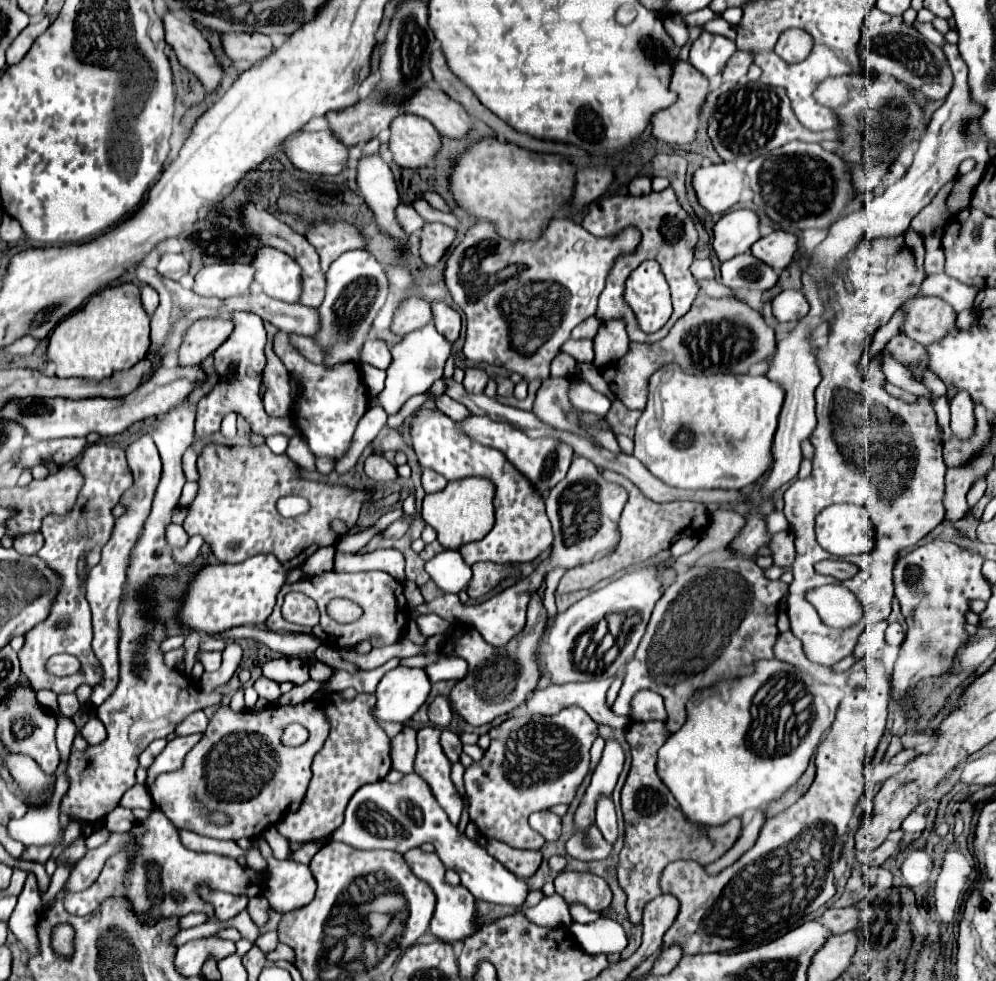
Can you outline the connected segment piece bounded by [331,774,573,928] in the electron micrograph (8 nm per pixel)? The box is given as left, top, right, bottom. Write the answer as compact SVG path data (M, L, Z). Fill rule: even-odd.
M407 774L401 782L389 784L387 780L379 780L375 784L361 786L355 796L349 800L345 810L345 822L339 826L337 832L331 834L331 840L339 840L343 844L349 844L359 850L377 850L377 848L389 848L395 852L407 852L409 848L421 846L423 842L433 842L435 850L441 858L441 862L447 868L453 868L461 876L461 884L477 898L491 904L511 906L515 912L525 915L525 918L537 926L545 928L557 928L565 926L571 928L573 918L569 914L569 906L561 902L559 894L545 896L537 906L523 908L528 895L525 881L505 870L505 866L489 856L477 842L469 840L467 836L457 832L457 826L445 818L445 812L441 806L437 806L437 800L433 798L429 784L417 776Z

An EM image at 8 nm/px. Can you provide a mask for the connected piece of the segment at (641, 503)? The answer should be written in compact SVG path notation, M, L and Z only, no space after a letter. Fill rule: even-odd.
M605 470L603 476L607 480L611 480L611 482L621 484L629 492L629 500L627 500L627 504L623 508L623 514L619 518L621 540L619 540L617 548L611 554L607 554L605 558L567 570L565 576L559 582L559 588L557 588L559 594L569 594L569 592L577 592L577 590L589 590L597 582L601 582L603 578L611 578L613 574L617 574L617 572L621 572L621 570L625 570L625 568L629 568L633 564L645 562L647 558L655 556L661 550L669 550L681 538L681 534L685 530L697 532L699 524L701 524L701 528L705 528L707 522L709 522L709 510L707 510L705 504L697 504L697 502L657 504L657 502L645 498L643 492L631 480L627 480L625 476L621 476L617 472L611 472L611 470ZM701 512L703 512L703 516L701 516Z

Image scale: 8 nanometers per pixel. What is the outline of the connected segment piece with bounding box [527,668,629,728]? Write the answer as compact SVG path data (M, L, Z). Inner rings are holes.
M625 668L605 680L593 680L583 684L563 684L563 686L547 686L543 690L535 690L535 694L527 700L527 710L531 714L557 714L567 706L583 708L597 724L607 724L611 728L625 728L629 718L617 718L605 704L605 694L611 682L617 676L623 676Z

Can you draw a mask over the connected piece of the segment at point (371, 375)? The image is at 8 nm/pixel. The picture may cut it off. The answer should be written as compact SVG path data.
M361 366L361 370L363 370L365 384L369 386L369 394L371 394L371 396L377 396L377 394L383 390L385 372L383 372L383 370L377 370L377 368L373 368L373 366Z

